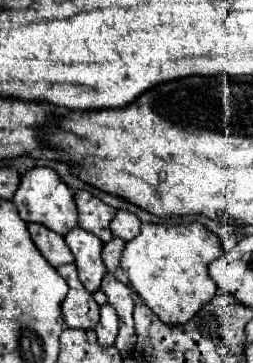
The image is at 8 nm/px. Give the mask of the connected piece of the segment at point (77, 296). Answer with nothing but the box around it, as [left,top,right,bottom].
[57,264,99,328]

